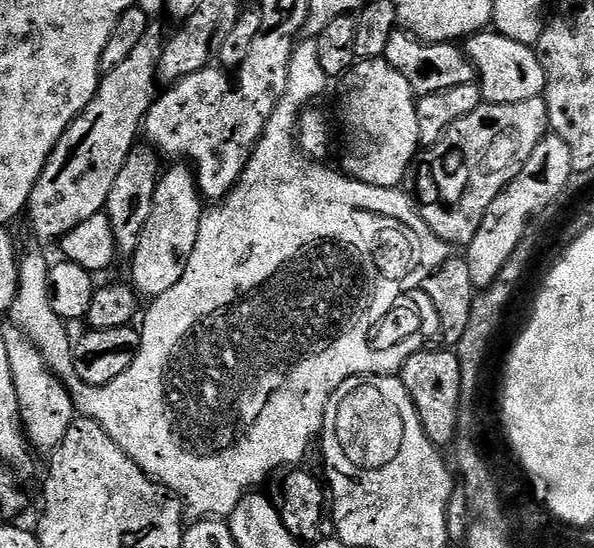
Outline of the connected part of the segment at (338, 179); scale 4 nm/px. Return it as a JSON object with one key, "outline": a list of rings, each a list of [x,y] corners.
{"outline":[[[305,38],[296,44],[291,54],[291,62],[289,63],[289,69],[287,70],[287,90],[283,90],[283,98],[279,98],[279,102],[275,106],[275,110],[271,114],[271,118],[267,122],[267,126],[262,130],[261,136],[257,139],[257,145],[253,147],[253,153],[249,155],[249,161],[245,166],[245,173],[237,180],[237,185],[229,191],[228,196],[224,200],[214,203],[213,208],[204,213],[201,217],[201,225],[199,226],[199,238],[195,238],[195,250],[191,250],[191,258],[187,262],[187,270],[183,270],[183,278],[179,278],[179,282],[175,282],[175,286],[171,286],[171,290],[167,290],[167,294],[156,297],[152,301],[153,304],[149,309],[144,309],[143,319],[139,324],[139,331],[141,334],[141,345],[137,351],[137,356],[131,362],[131,366],[127,366],[127,370],[123,370],[123,374],[119,374],[119,378],[115,378],[111,382],[107,382],[103,386],[96,388],[91,386],[87,382],[83,382],[78,376],[72,374],[64,377],[65,387],[69,389],[71,398],[73,399],[74,409],[84,419],[94,420],[99,422],[99,426],[103,426],[103,430],[107,430],[107,434],[111,434],[111,438],[121,447],[138,466],[142,468],[144,472],[152,480],[156,480],[157,483],[163,487],[169,489],[174,496],[180,498],[194,513],[192,514],[197,518],[227,518],[235,510],[235,506],[239,506],[239,502],[244,498],[250,490],[256,489],[261,486],[261,483],[268,478],[272,472],[280,473],[286,466],[297,466],[302,463],[301,459],[309,452],[309,443],[316,441],[321,435],[321,430],[325,426],[325,407],[329,401],[329,396],[335,390],[339,390],[339,386],[343,382],[347,382],[345,377],[345,368],[361,368],[361,352],[363,352],[363,368],[377,368],[377,360],[383,360],[379,356],[375,356],[373,352],[369,352],[367,348],[363,348],[363,342],[369,340],[368,334],[365,333],[366,325],[358,324],[357,320],[361,317],[361,244],[357,244],[357,240],[361,240],[361,236],[357,236],[357,232],[353,232],[353,212],[357,212],[357,208],[373,208],[373,212],[389,212],[389,216],[401,216],[401,220],[409,220],[409,224],[413,224],[413,228],[421,228],[423,218],[418,214],[414,201],[410,199],[408,195],[404,196],[404,191],[401,188],[376,188],[370,184],[364,184],[358,180],[350,180],[344,172],[338,170],[336,167],[324,168],[324,163],[318,162],[316,159],[310,158],[301,151],[297,142],[297,122],[302,112],[306,108],[310,107],[314,103],[313,100],[316,96],[321,96],[325,92],[325,87],[331,84],[331,77],[323,70],[323,66],[319,62],[319,46],[316,39]]]}

